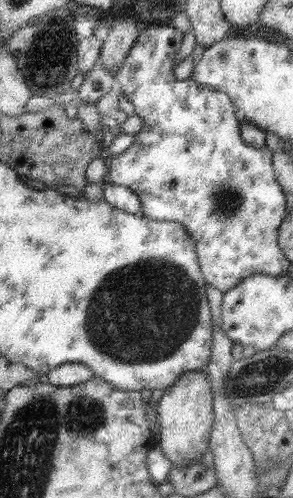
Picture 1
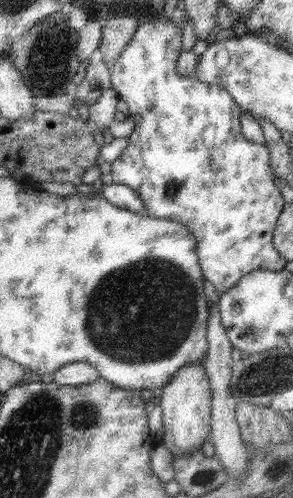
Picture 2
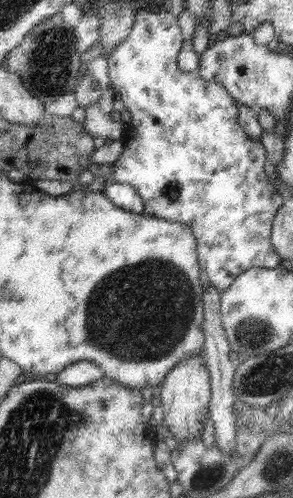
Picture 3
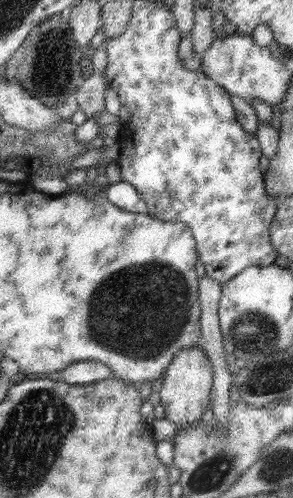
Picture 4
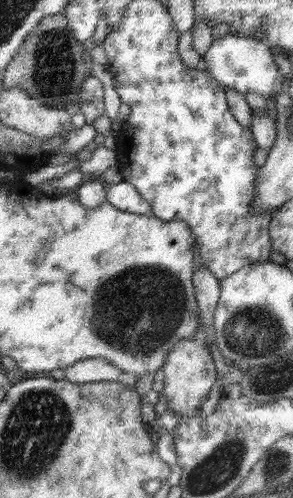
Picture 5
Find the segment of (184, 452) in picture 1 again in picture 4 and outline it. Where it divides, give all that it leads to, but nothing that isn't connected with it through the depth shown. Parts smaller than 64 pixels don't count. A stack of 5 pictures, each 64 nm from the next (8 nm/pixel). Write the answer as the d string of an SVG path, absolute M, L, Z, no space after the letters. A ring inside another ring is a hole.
M197 344L181 348L167 364L163 382L161 382L161 390L159 390L159 398L165 408L165 418L175 422L177 426L197 422L201 418L205 406L209 404L211 386L213 386L213 370L211 370L211 362L209 362L207 354Z

